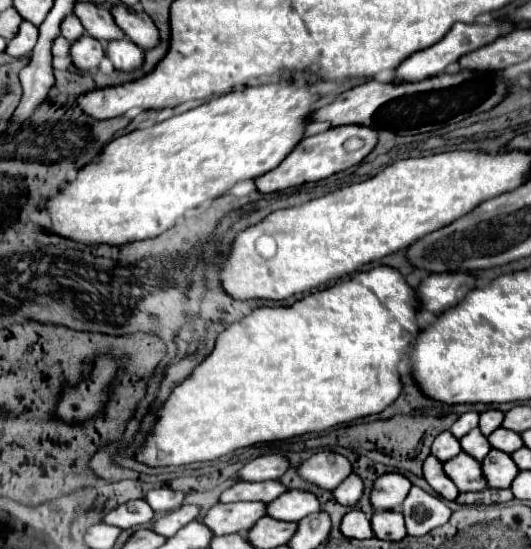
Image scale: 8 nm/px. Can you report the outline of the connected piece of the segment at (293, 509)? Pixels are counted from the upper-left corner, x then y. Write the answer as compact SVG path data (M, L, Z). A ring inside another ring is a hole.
M286 490L266 506L266 516L282 522L300 522L312 512L320 512L320 504L314 494L304 490Z

